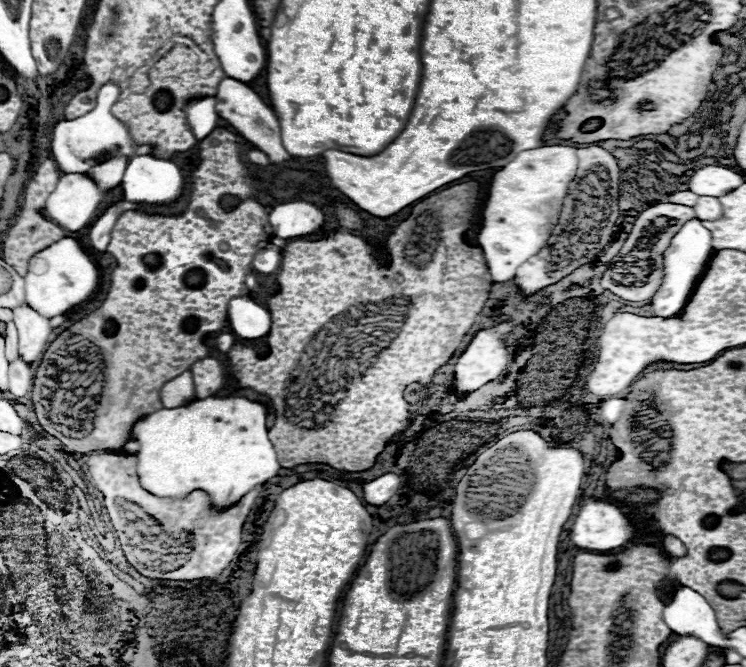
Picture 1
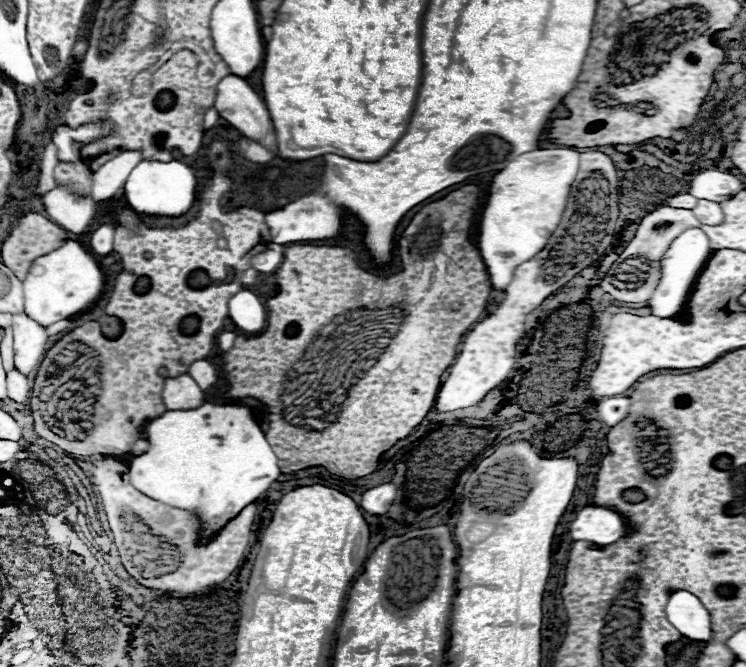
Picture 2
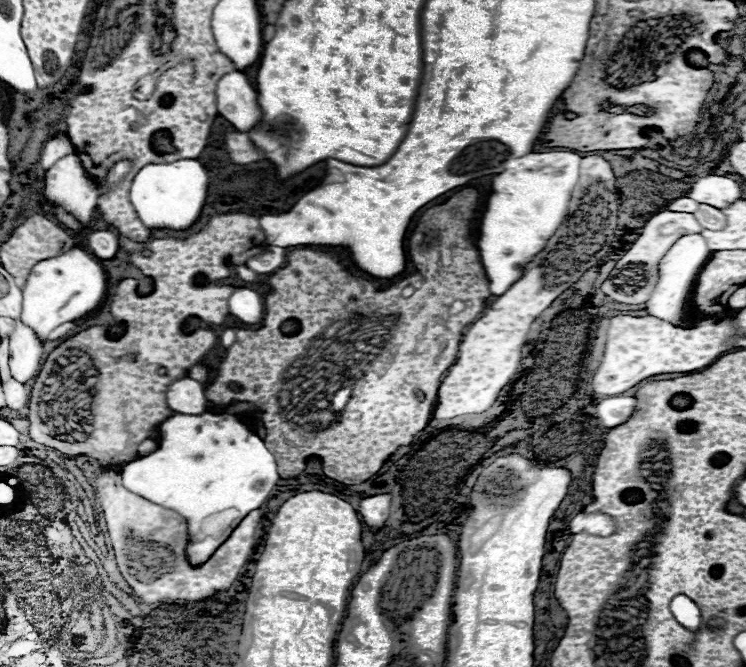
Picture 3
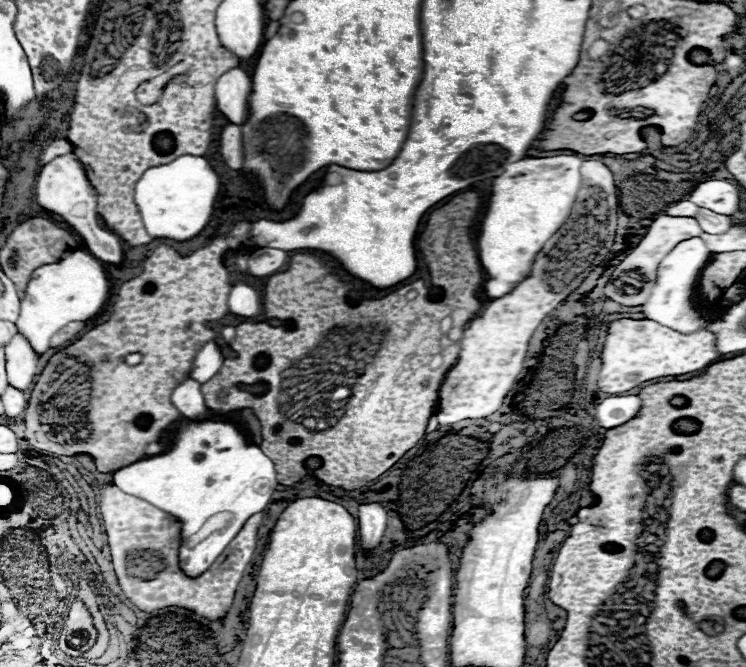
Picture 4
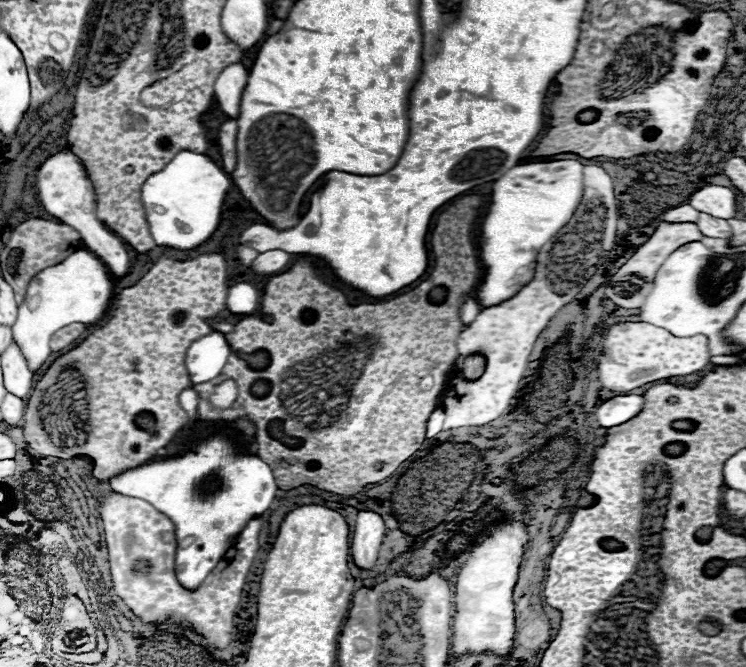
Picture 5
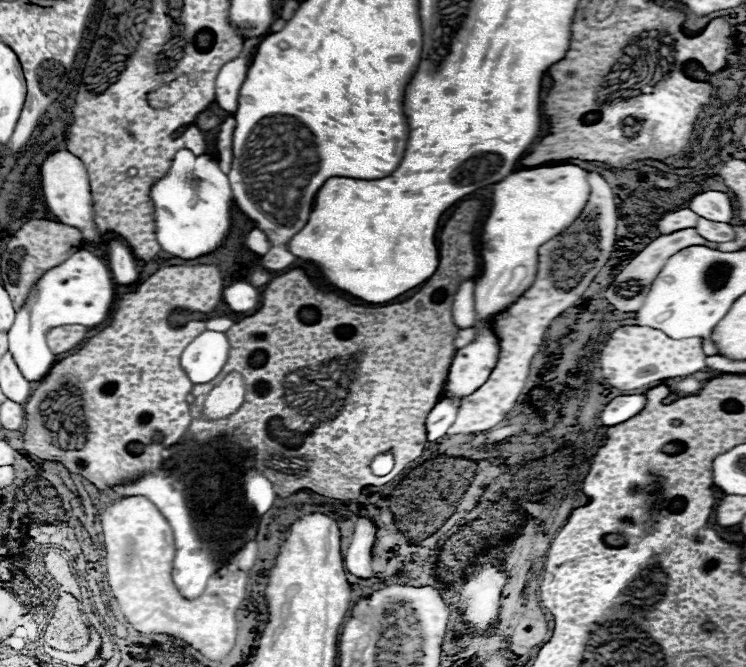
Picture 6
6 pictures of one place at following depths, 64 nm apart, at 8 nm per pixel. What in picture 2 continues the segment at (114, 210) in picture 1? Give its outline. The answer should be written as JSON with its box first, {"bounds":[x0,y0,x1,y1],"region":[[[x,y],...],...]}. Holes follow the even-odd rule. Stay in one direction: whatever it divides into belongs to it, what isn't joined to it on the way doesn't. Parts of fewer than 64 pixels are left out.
{"bounds":[90,224,114,256],"region":[[[114,224],[98,226],[90,236],[90,248],[100,256],[108,256],[114,250]]]}

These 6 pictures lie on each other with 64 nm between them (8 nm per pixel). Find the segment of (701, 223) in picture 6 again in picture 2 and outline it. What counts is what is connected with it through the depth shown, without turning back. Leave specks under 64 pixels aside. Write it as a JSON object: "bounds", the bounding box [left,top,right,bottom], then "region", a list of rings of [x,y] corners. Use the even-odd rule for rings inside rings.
{"bounds":[694,200,724,226],"region":[[[700,200],[694,208],[694,214],[702,224],[708,224],[708,226],[718,226],[724,222],[724,214],[722,214],[720,204],[714,204],[708,200]]]}

